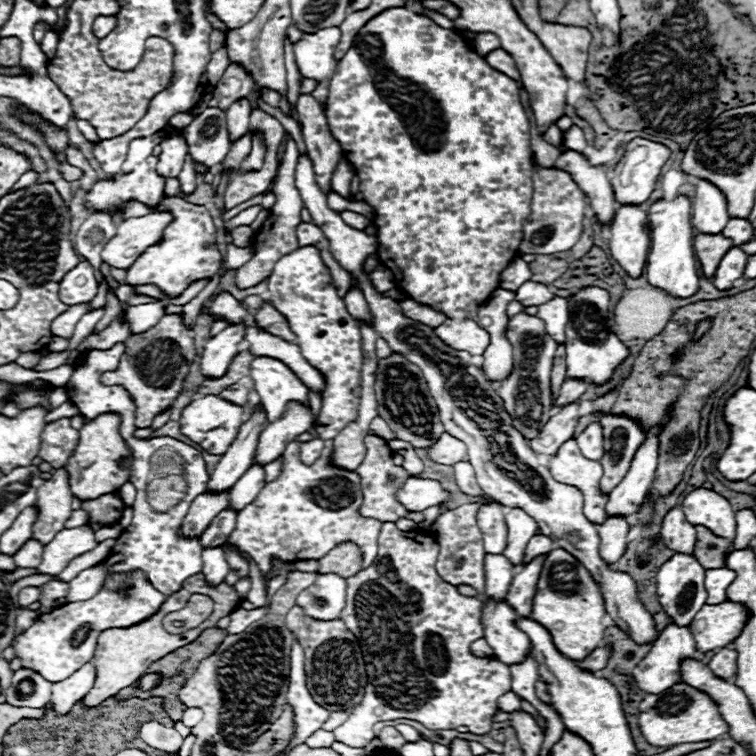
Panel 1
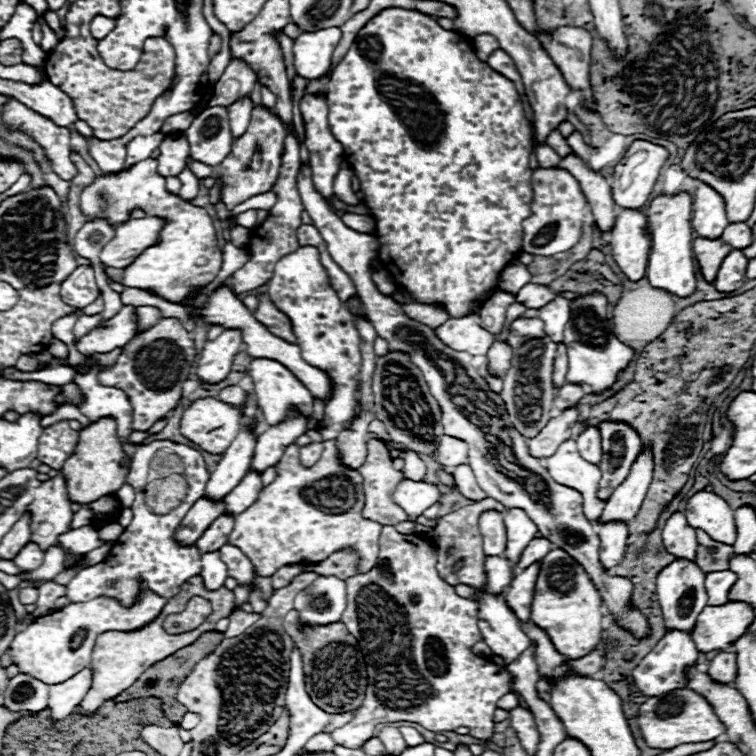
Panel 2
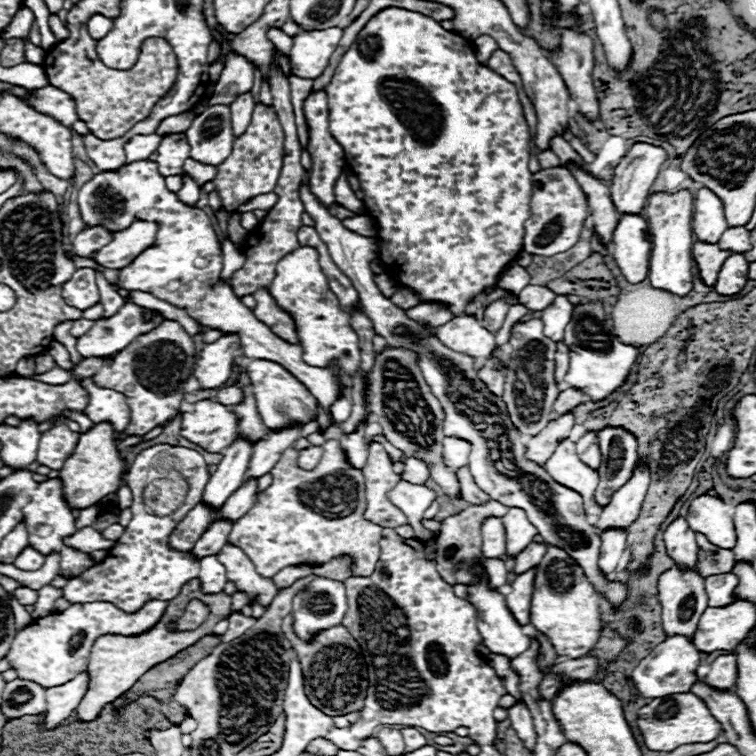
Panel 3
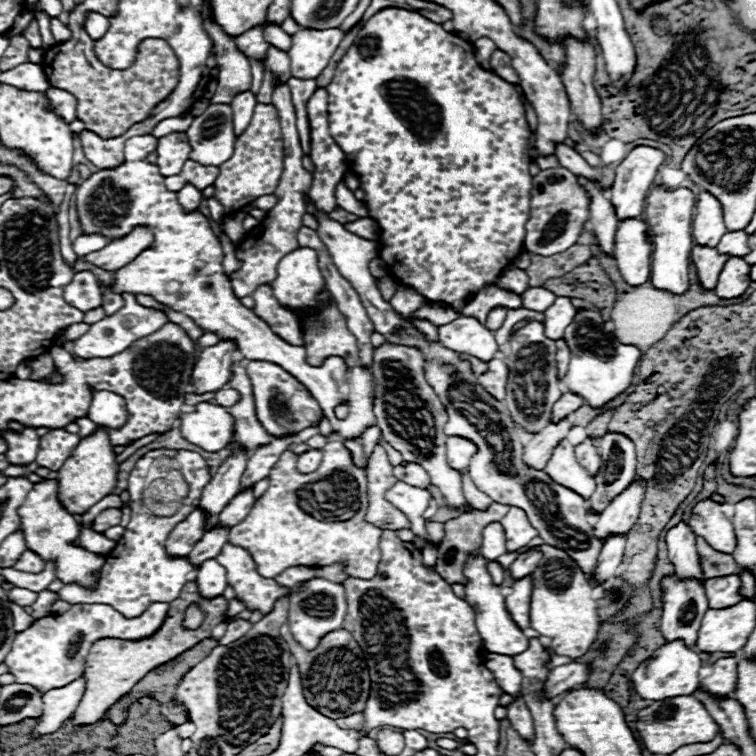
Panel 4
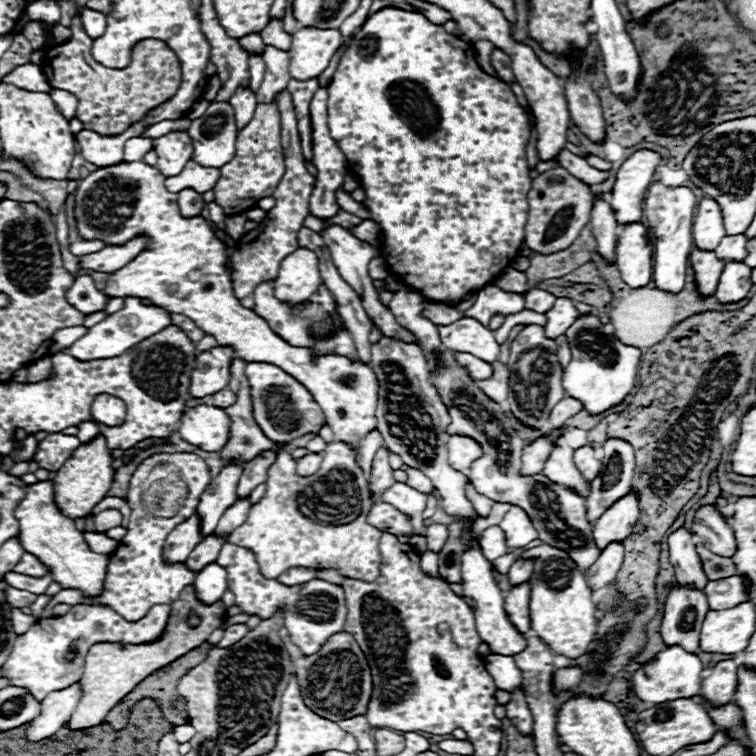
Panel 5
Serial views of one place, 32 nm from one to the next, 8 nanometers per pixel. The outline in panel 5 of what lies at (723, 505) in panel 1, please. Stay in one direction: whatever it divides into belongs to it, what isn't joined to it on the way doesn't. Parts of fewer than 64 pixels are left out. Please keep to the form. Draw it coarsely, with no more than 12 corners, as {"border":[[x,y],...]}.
{"border":[[700,506],[692,532],[720,556],[736,552],[720,506]]}

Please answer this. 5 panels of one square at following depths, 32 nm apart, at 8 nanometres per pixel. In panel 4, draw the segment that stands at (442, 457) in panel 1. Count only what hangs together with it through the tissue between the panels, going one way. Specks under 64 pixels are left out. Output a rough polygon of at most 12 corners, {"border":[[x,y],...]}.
{"border":[[448,436],[446,462],[466,470],[476,446],[460,436]]}

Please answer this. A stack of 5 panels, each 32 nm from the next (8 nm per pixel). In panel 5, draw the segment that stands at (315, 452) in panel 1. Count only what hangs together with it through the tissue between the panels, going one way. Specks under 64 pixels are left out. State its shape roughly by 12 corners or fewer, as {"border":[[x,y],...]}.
{"border":[[322,454],[298,458],[296,472],[310,476],[320,468]]}

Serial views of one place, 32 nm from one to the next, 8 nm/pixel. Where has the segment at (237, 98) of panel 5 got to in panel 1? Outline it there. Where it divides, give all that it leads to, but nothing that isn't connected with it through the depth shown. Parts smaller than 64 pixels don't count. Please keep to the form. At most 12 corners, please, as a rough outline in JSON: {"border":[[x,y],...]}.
{"border":[[238,100],[226,110],[228,136],[236,142],[248,132],[250,102]]}

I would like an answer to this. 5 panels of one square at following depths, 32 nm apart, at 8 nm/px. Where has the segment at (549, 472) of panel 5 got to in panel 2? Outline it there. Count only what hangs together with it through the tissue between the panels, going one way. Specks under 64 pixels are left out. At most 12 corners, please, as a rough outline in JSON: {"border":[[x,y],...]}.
{"border":[[566,440],[546,468],[554,480],[582,492],[584,514],[598,522],[604,500],[596,496],[600,466]]}

